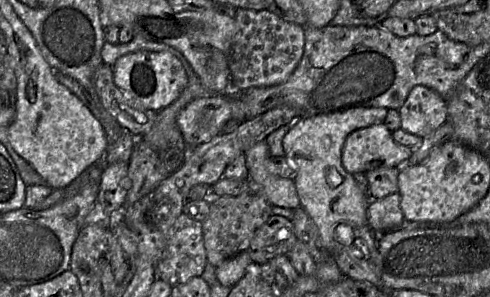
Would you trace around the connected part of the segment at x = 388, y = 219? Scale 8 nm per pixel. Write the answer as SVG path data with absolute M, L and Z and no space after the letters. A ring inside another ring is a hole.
M400 193L389 194L382 199L370 200L367 210L368 225L376 233L399 229L404 221L400 201Z

